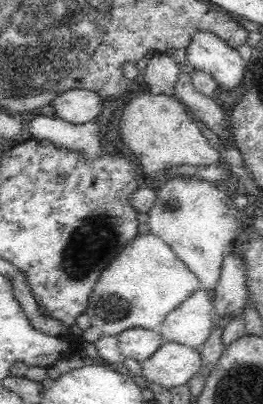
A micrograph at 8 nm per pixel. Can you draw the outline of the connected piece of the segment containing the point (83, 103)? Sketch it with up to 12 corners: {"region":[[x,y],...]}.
{"region":[[86,89],[52,101],[55,117],[77,126],[97,120],[103,100]]}

